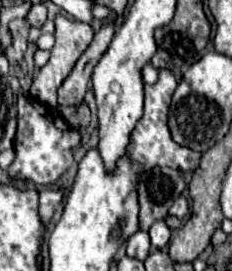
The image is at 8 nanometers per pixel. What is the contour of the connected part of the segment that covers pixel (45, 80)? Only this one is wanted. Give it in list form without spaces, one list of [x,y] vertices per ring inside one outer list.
[[[64,16],[56,18],[56,44],[52,48],[50,60],[40,68],[36,74],[30,96],[46,106],[56,108],[56,90],[64,82],[64,78],[74,68],[80,54],[88,48],[92,42],[94,30],[90,24],[74,22]]]

